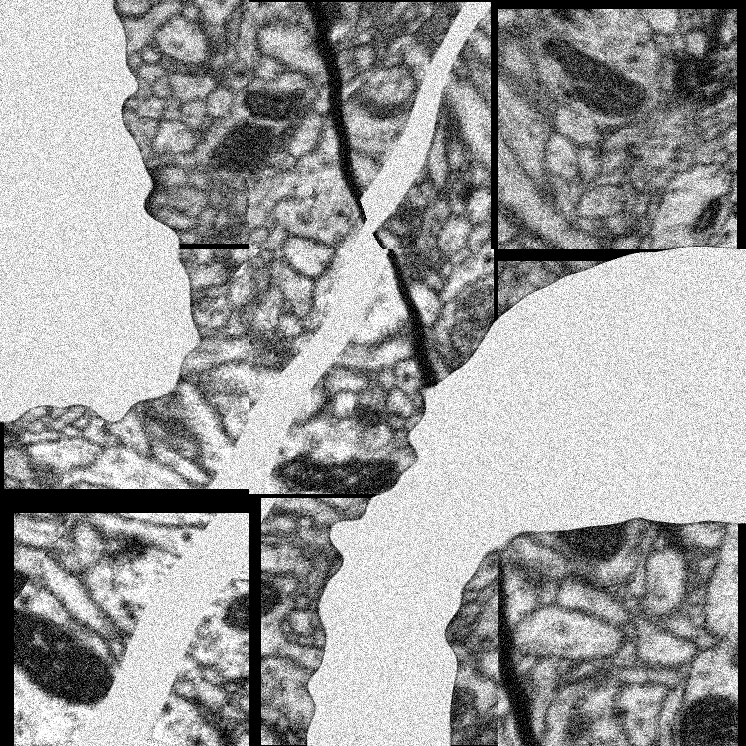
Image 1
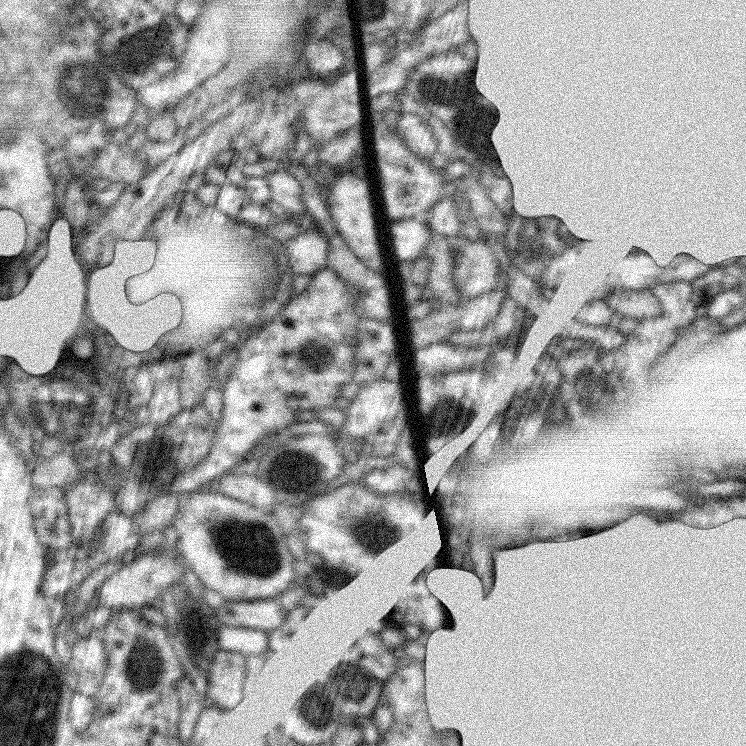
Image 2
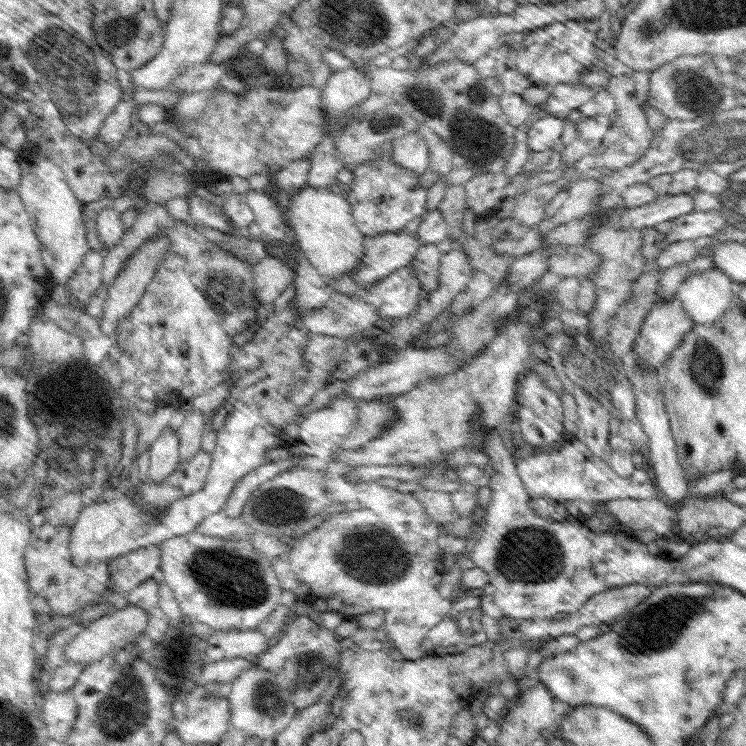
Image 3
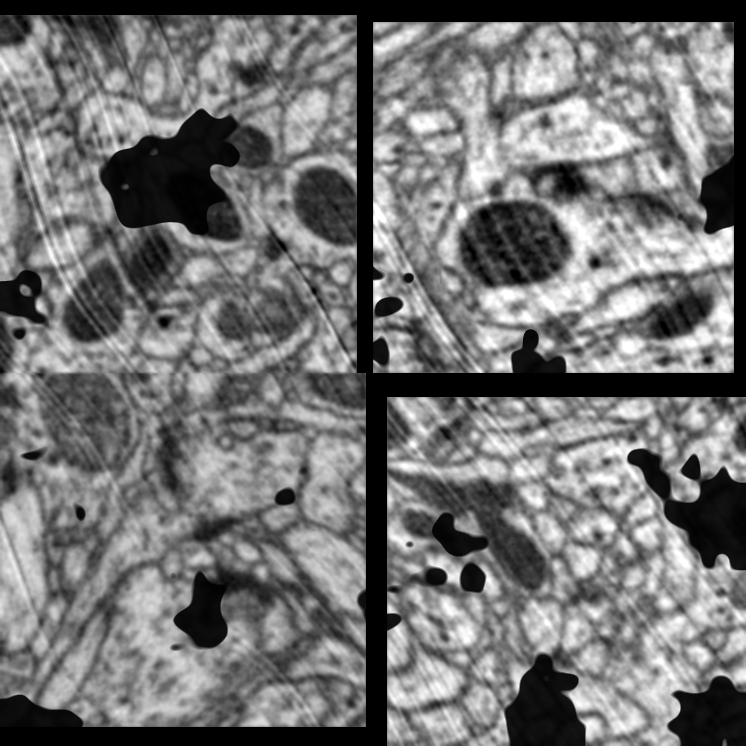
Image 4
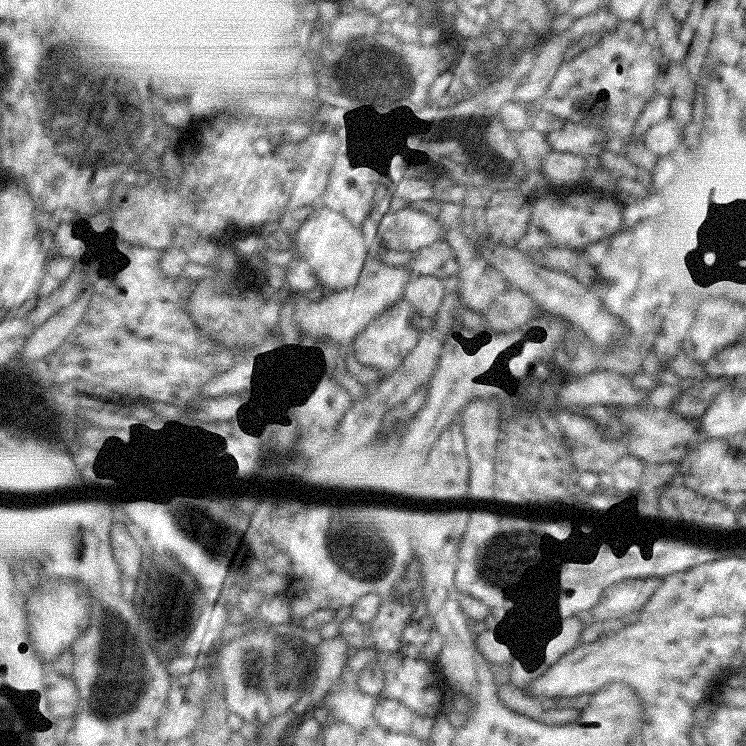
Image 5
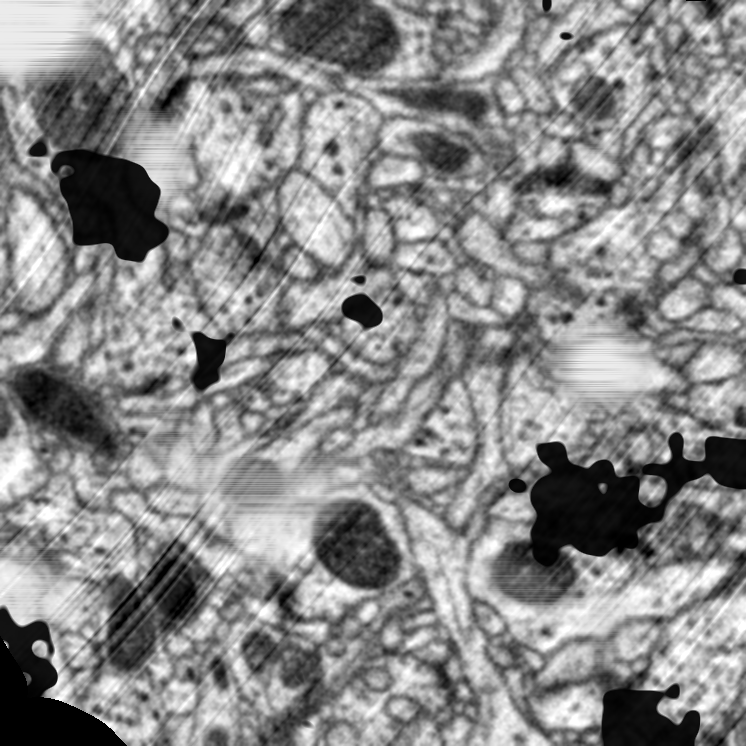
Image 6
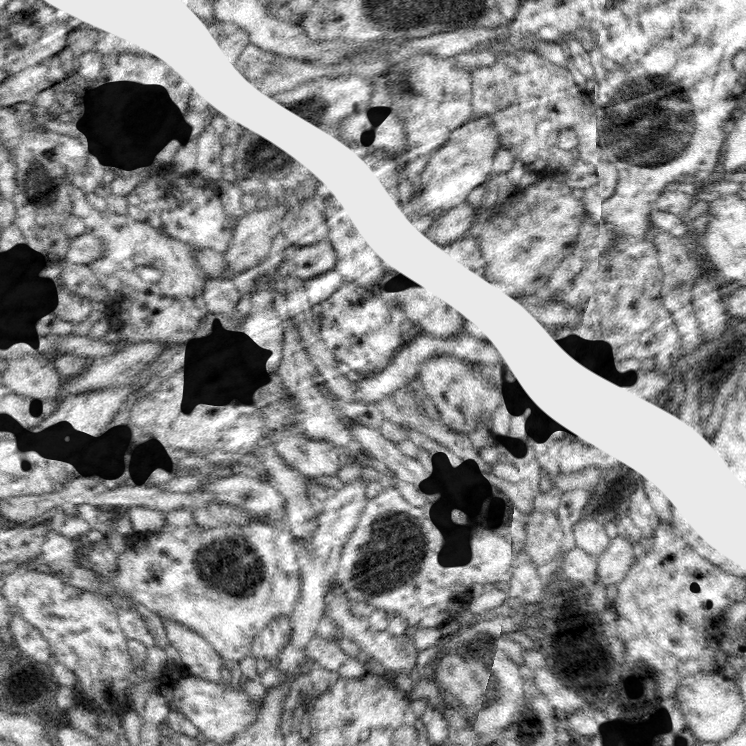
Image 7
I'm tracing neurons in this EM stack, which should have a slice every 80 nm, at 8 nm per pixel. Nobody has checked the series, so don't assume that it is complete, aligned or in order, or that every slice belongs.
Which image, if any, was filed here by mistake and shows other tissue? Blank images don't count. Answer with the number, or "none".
none

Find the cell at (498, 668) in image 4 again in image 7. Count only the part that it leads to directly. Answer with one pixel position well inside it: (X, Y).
(306, 264)

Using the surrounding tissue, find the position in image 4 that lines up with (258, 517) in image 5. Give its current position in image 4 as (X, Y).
(230, 186)

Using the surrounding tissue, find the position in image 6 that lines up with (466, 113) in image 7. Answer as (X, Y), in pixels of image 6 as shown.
(302, 155)

